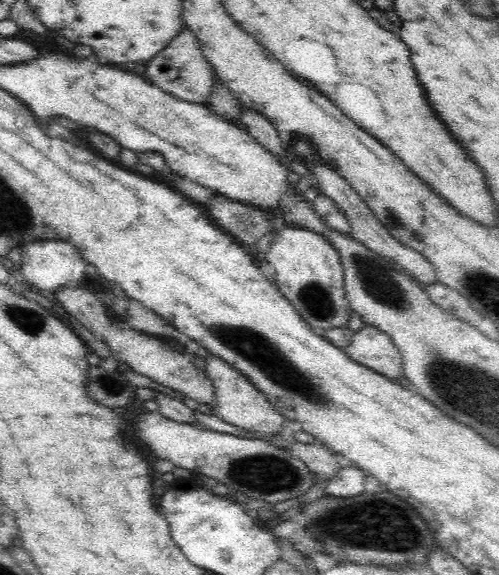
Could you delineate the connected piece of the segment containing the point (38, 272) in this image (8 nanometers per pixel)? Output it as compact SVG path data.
M60 239L37 240L22 245L21 263L18 265L24 280L36 286L38 290L57 291L58 287L82 281L87 261L82 258L81 249L72 242Z

